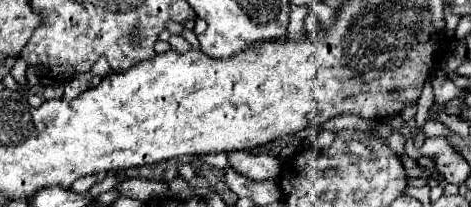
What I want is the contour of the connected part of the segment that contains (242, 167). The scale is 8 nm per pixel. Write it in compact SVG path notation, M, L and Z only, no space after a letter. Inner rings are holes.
M231 151L227 153L229 165L253 179L253 181L263 181L263 179L273 179L279 173L279 159L269 155L269 153L249 153L249 151Z

